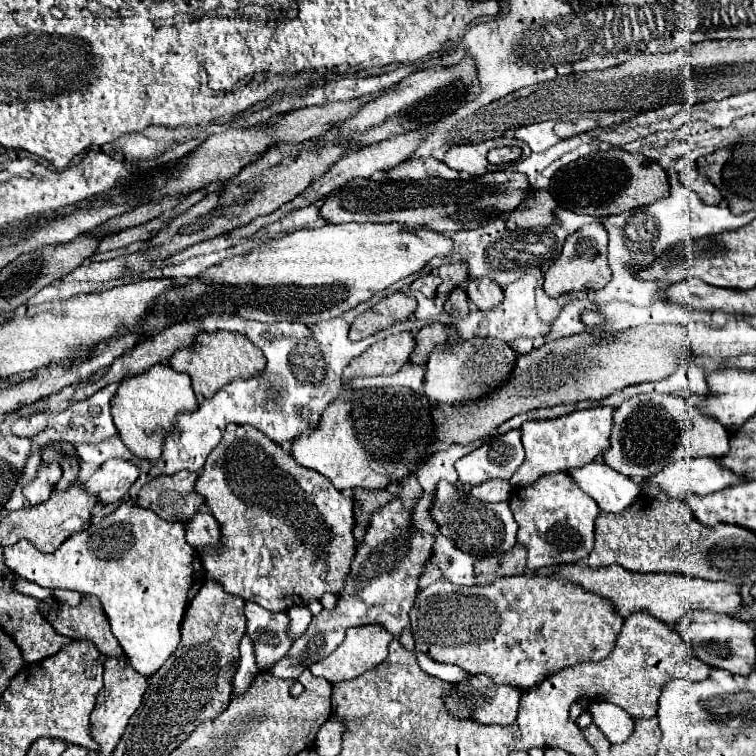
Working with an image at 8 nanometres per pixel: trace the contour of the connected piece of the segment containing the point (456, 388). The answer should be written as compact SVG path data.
M473 338L459 344L437 346L425 366L425 394L431 400L459 404L463 400L473 400L489 394L493 388L501 386L515 366L517 354L509 344L491 338Z

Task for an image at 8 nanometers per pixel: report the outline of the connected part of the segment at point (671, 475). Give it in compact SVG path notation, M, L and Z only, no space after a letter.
M691 458L665 466L657 476L649 476L647 484L659 488L671 498L685 498L689 494L713 494L741 484L741 480L727 468L719 466L713 458Z

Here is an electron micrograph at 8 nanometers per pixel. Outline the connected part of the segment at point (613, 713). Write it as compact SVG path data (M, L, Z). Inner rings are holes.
M593 702L589 704L587 712L593 718L593 724L605 734L611 744L625 742L633 732L633 718L623 712L619 706L609 702Z

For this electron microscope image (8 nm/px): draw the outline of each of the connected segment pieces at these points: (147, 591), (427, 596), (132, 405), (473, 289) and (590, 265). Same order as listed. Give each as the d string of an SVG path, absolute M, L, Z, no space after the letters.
M121 504L113 514L91 524L87 530L73 534L61 548L53 554L39 552L31 542L21 540L13 546L3 548L5 564L21 578L27 578L43 588L63 588L77 590L83 594L93 594L101 600L103 612L111 624L111 632L131 660L131 666L143 674L151 676L179 646L179 626L187 604L195 598L205 582L203 564L193 546L185 542L185 526L181 522L161 520L151 510L139 508L135 504Z
M521 574L521 576L509 576L509 578L499 578L493 584L487 586L455 586L447 580L437 580L431 586L427 586L425 590L421 590L417 594L417 606L413 606L413 612L409 612L411 618L411 634L415 638L415 650L427 654L431 660L439 662L439 664L455 664L461 670L475 674L475 672L483 672L487 676L491 676L493 680L497 680L497 684L511 684L511 686L519 686L519 688L533 688L535 684L539 684L541 680L545 680L547 676L553 676L555 672L567 668L567 666L575 666L581 662L597 662L609 656L609 652L615 646L615 640L621 632L623 620L621 616L599 596L593 596L589 592L585 592L579 586L573 586L571 582L553 578L551 574Z
M155 364L147 372L127 378L119 384L111 398L111 414L123 444L145 460L157 460L163 452L163 440L173 428L175 416L183 410L195 410L197 398L191 388L191 378L173 370L169 364Z
M487 276L469 278L465 292L469 296L469 302L473 302L479 310L491 310L503 300L503 290L499 288L497 282L493 282Z
M585 224L577 232L569 234L561 256L545 272L543 290L547 296L561 296L565 292L599 290L611 280L611 268L607 262L607 230L603 224Z

